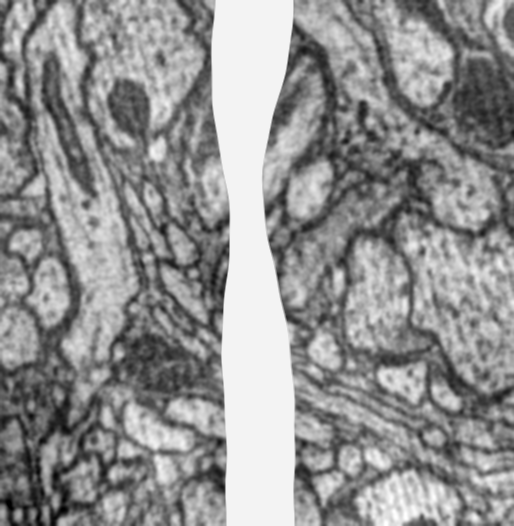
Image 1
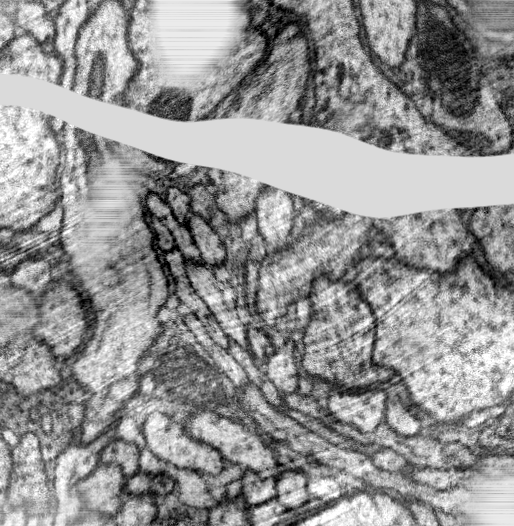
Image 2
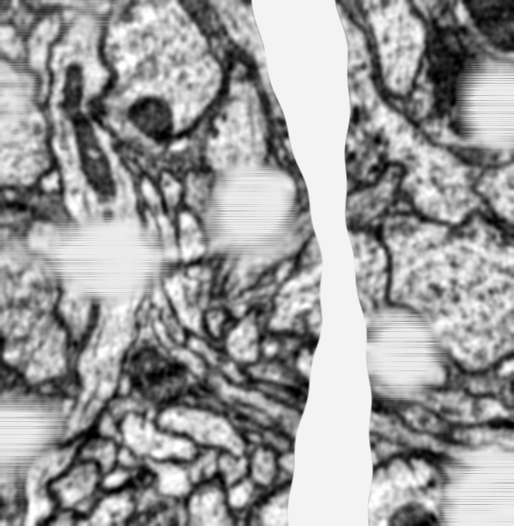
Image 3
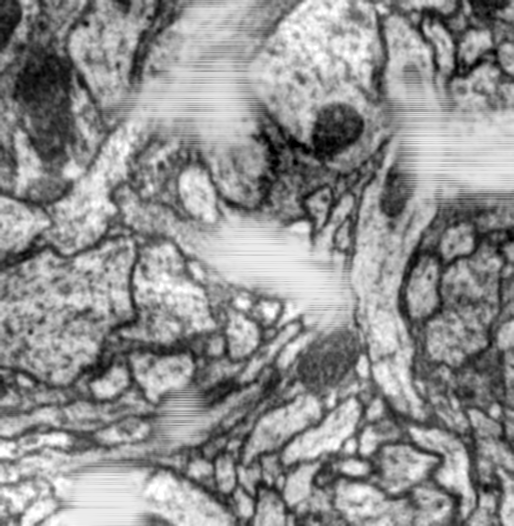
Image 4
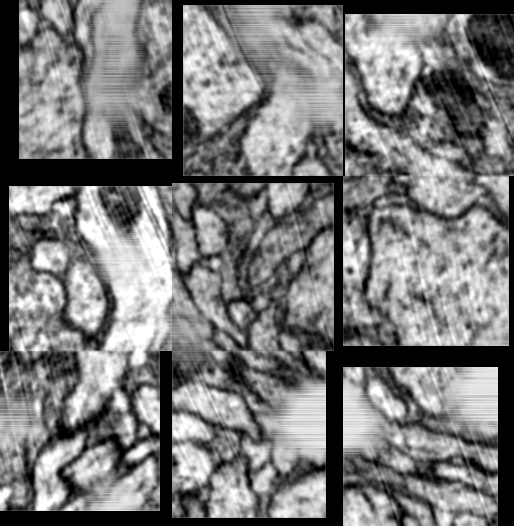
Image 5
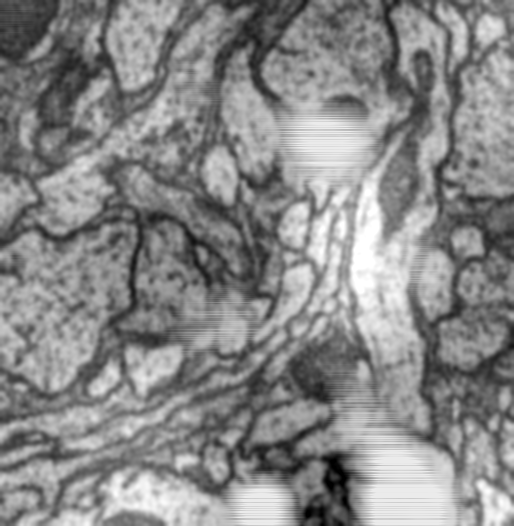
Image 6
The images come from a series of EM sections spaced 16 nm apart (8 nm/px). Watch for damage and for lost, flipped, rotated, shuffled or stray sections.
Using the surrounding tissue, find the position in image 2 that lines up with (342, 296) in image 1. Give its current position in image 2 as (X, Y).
(304, 327)

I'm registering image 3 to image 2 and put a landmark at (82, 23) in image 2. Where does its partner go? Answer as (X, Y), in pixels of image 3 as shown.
(54, 42)

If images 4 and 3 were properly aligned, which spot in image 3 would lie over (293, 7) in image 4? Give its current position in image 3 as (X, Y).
(186, 10)

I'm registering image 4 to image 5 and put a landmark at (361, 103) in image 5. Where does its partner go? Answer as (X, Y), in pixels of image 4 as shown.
(137, 88)

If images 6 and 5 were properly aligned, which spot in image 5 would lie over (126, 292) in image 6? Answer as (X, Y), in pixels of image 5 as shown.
(373, 282)

